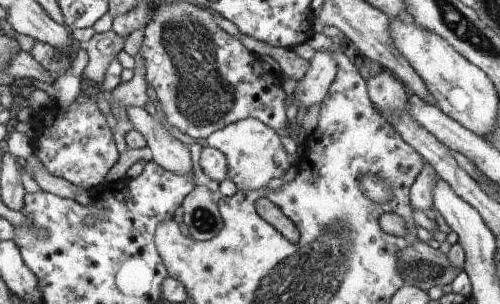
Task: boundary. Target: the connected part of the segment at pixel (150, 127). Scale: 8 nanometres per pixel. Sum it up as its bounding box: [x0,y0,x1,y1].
[126,106,193,175]

